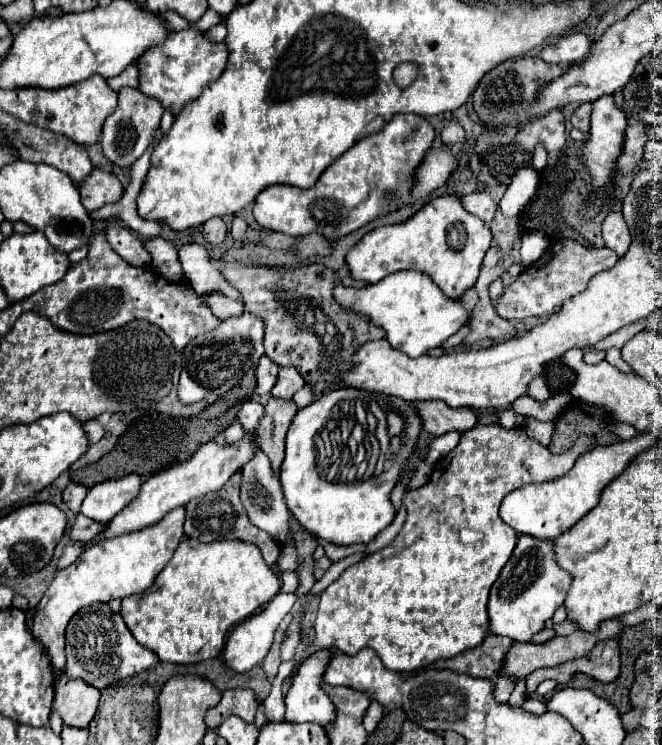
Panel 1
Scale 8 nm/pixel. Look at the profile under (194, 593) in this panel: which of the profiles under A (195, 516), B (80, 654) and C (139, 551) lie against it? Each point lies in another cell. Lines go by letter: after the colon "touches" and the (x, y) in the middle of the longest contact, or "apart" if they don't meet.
A: touches (234, 539)
B: touches (136, 640)
C: touches (158, 573)

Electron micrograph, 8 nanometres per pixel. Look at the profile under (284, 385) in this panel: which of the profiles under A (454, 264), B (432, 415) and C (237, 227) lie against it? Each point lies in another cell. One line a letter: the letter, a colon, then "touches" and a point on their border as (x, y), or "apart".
A: apart
B: apart
C: apart

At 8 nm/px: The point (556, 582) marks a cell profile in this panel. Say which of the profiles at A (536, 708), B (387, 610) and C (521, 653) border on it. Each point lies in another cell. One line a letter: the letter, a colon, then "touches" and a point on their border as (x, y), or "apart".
A: apart
B: touches (494, 582)
C: touches (521, 642)

